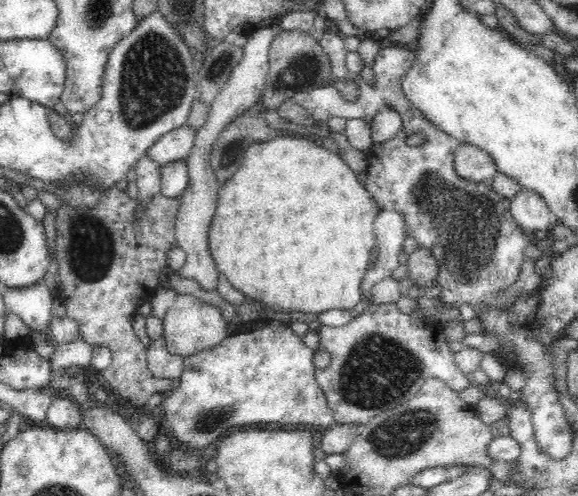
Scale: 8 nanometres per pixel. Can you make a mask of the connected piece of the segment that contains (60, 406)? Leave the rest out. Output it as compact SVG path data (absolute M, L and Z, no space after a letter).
M56 394L47 410L45 424L55 430L77 430L81 427L82 412L78 405L68 397Z

